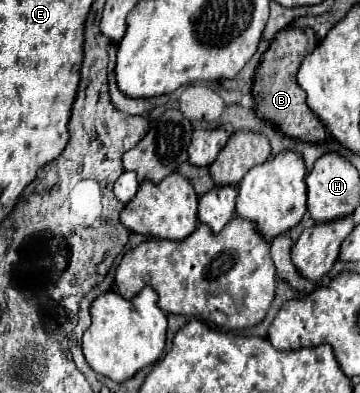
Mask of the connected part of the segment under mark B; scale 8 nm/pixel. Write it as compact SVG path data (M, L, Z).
M283 28L275 40L271 42L269 50L263 54L259 70L253 78L253 96L255 96L255 110L261 118L271 120L285 136L301 138L305 142L323 142L325 140L325 126L323 122L309 110L305 102L305 92L297 84L297 70L307 54L317 48L317 34L311 28Z

